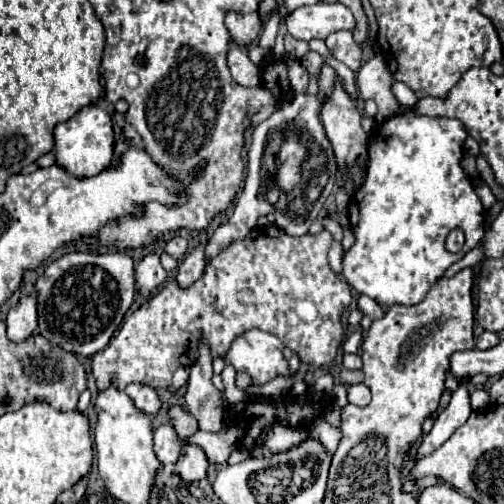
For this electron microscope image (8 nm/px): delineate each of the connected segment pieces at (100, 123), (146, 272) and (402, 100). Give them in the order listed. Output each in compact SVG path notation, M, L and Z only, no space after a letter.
M97 104L81 108L73 118L55 126L55 160L59 166L67 168L71 176L95 176L101 170L109 168L113 162L115 132L111 116L101 110Z
M147 254L135 270L135 278L137 278L137 288L143 296L149 296L155 288L159 288L165 280L167 280L167 272L159 262L157 254Z
M395 82L395 84L393 84L393 94L397 96L397 100L399 100L399 104L401 104L401 106L413 108L413 106L417 104L417 98L415 98L413 90L411 90L409 86L401 84L401 82Z

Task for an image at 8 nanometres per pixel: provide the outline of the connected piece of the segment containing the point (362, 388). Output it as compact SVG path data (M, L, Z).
M357 384L357 386L351 386L347 390L347 398L349 398L351 404L363 408L363 406L367 406L371 402L371 392L369 392L369 388L365 384Z

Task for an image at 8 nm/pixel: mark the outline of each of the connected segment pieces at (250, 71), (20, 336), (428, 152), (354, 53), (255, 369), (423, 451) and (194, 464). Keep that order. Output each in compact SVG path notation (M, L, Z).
M231 44L231 50L227 54L227 64L229 64L231 76L237 84L241 84L241 86L261 86L263 84L263 70L247 58L245 48Z
M31 294L19 300L19 308L11 306L7 312L7 338L11 342L27 340L37 328L37 296Z
M413 110L399 112L375 128L367 148L365 180L349 202L355 244L343 256L343 276L359 294L371 296L375 302L387 306L417 304L431 284L435 284L449 268L449 252L443 246L449 230L463 230L463 252L469 252L481 242L485 236L485 210L471 180L461 168L467 136L467 128L457 118L429 118L415 114Z
M335 32L325 40L327 48L331 50L331 54L343 62L345 66L349 66L353 72L359 70L361 64L361 46L355 42L351 32Z
M263 330L243 332L225 356L225 362L235 370L243 370L253 378L253 384L265 384L275 376L289 376L289 366L283 358L283 344L277 336Z
M463 380L459 384L459 388L453 392L449 406L439 414L439 418L433 424L433 430L423 438L417 454L427 456L431 454L435 448L439 448L445 440L449 440L449 436L467 422L471 414L471 406L469 406L469 388L467 388L467 380Z
M185 444L183 452L175 464L177 474L185 480L185 482L199 482L207 476L207 456L203 452L203 448L195 446L195 444Z

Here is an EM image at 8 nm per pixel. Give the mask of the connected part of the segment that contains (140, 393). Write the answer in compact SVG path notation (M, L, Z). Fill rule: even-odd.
M129 384L125 388L125 392L131 396L135 406L145 414L155 416L161 410L161 398L159 398L157 390L151 388L151 386L147 386L147 384Z

